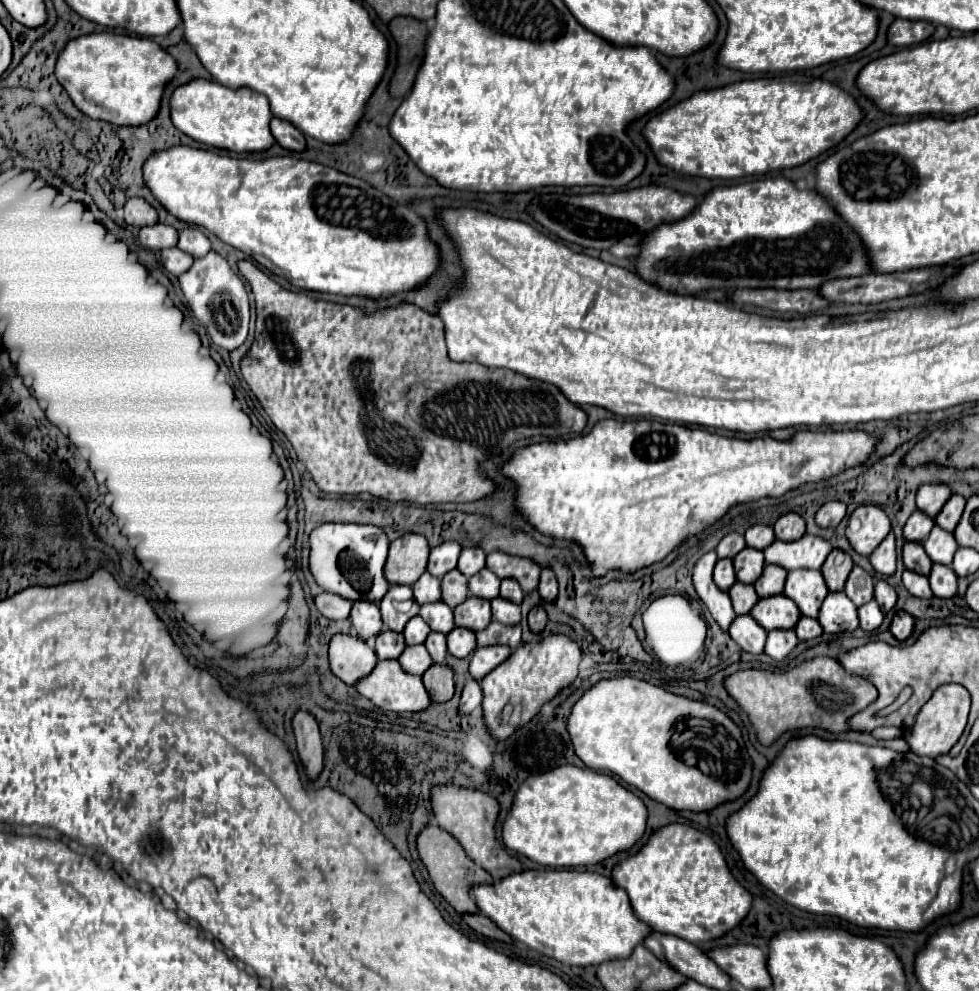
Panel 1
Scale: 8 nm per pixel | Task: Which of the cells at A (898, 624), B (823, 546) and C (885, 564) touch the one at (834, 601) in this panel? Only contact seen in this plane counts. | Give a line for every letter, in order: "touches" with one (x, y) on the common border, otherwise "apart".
A: apart
B: apart
C: apart

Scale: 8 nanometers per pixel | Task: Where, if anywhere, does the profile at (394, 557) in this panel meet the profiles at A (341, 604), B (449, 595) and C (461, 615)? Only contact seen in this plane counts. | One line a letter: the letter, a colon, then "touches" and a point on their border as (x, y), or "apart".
A: apart
B: apart
C: apart

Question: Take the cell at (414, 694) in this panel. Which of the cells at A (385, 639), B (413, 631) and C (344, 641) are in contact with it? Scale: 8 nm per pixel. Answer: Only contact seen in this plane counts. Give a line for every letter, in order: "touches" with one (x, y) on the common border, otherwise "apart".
A: touches (387, 658)
B: apart
C: touches (366, 674)

